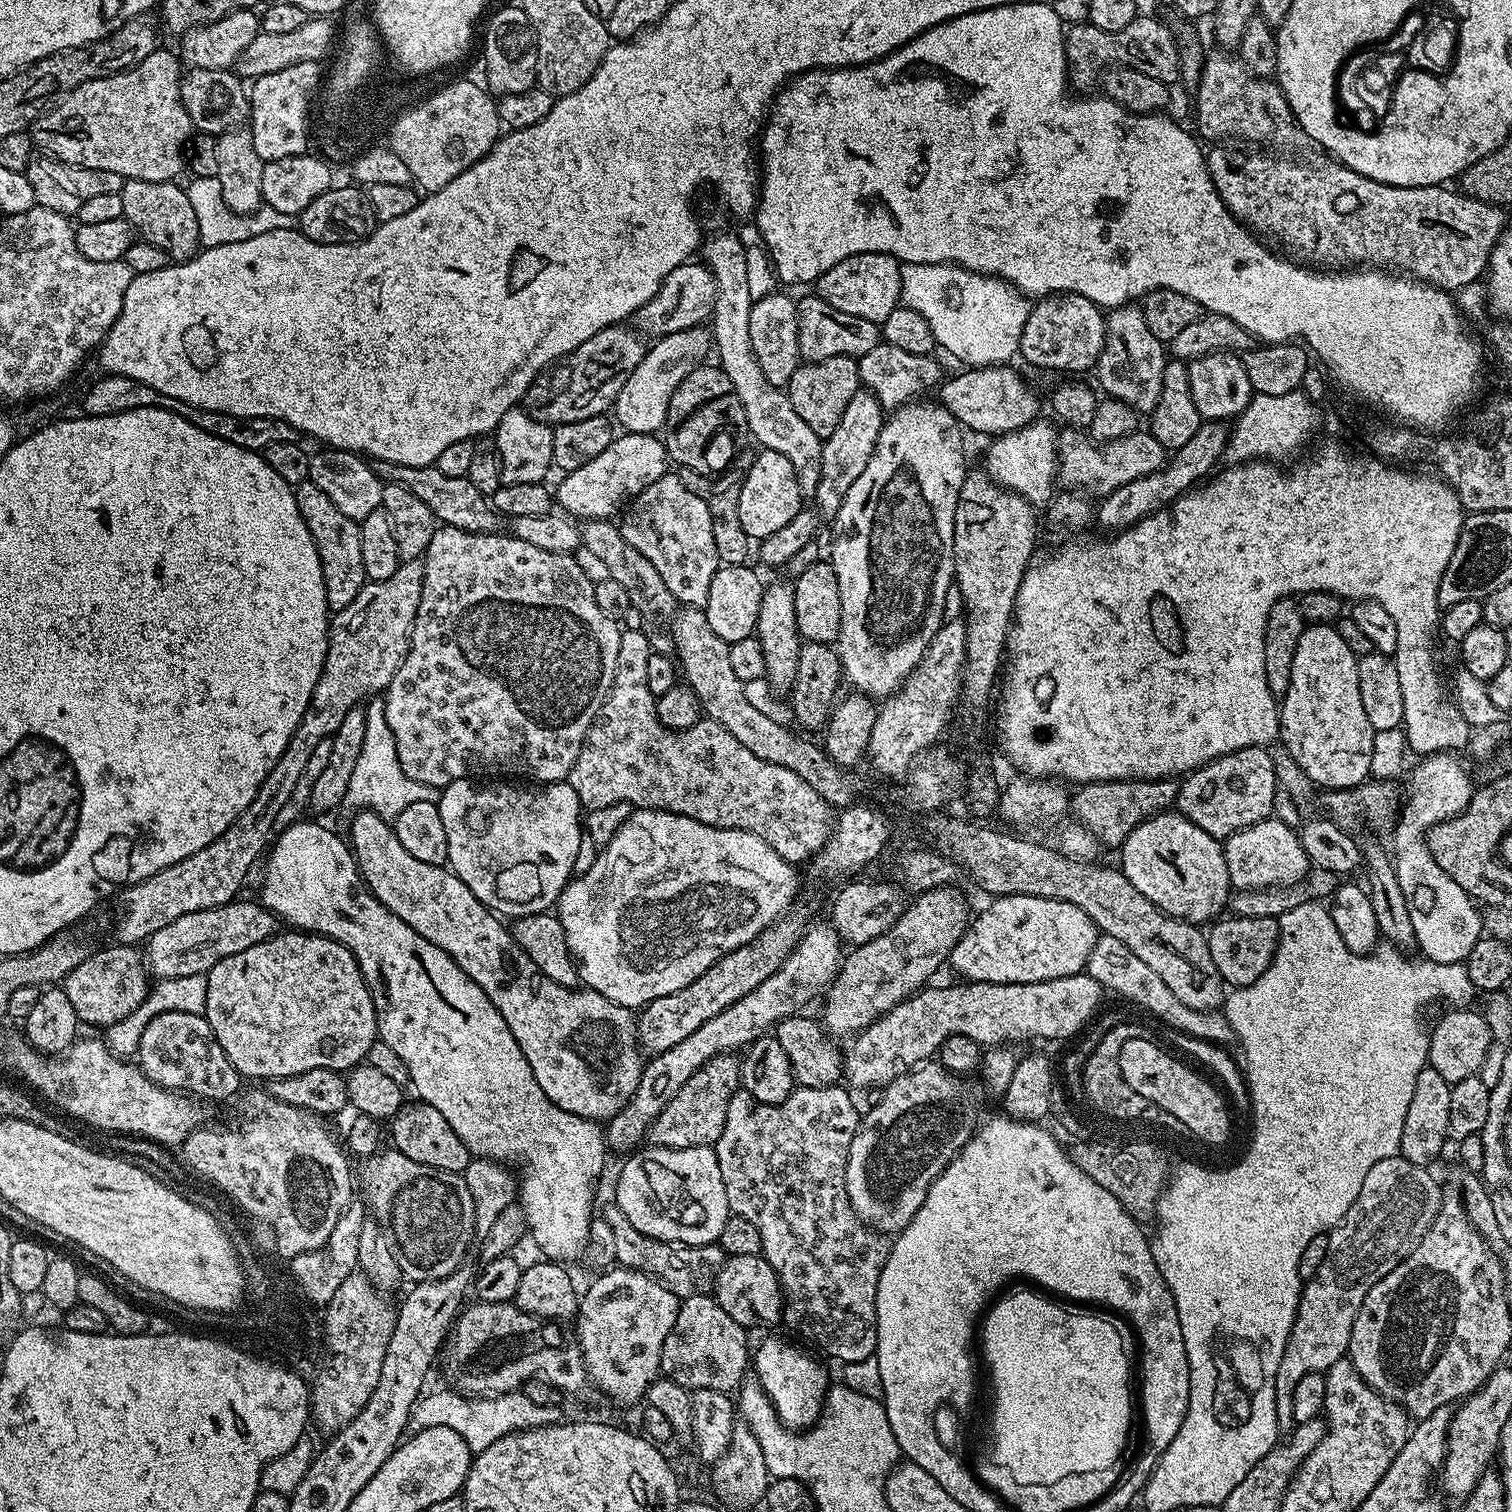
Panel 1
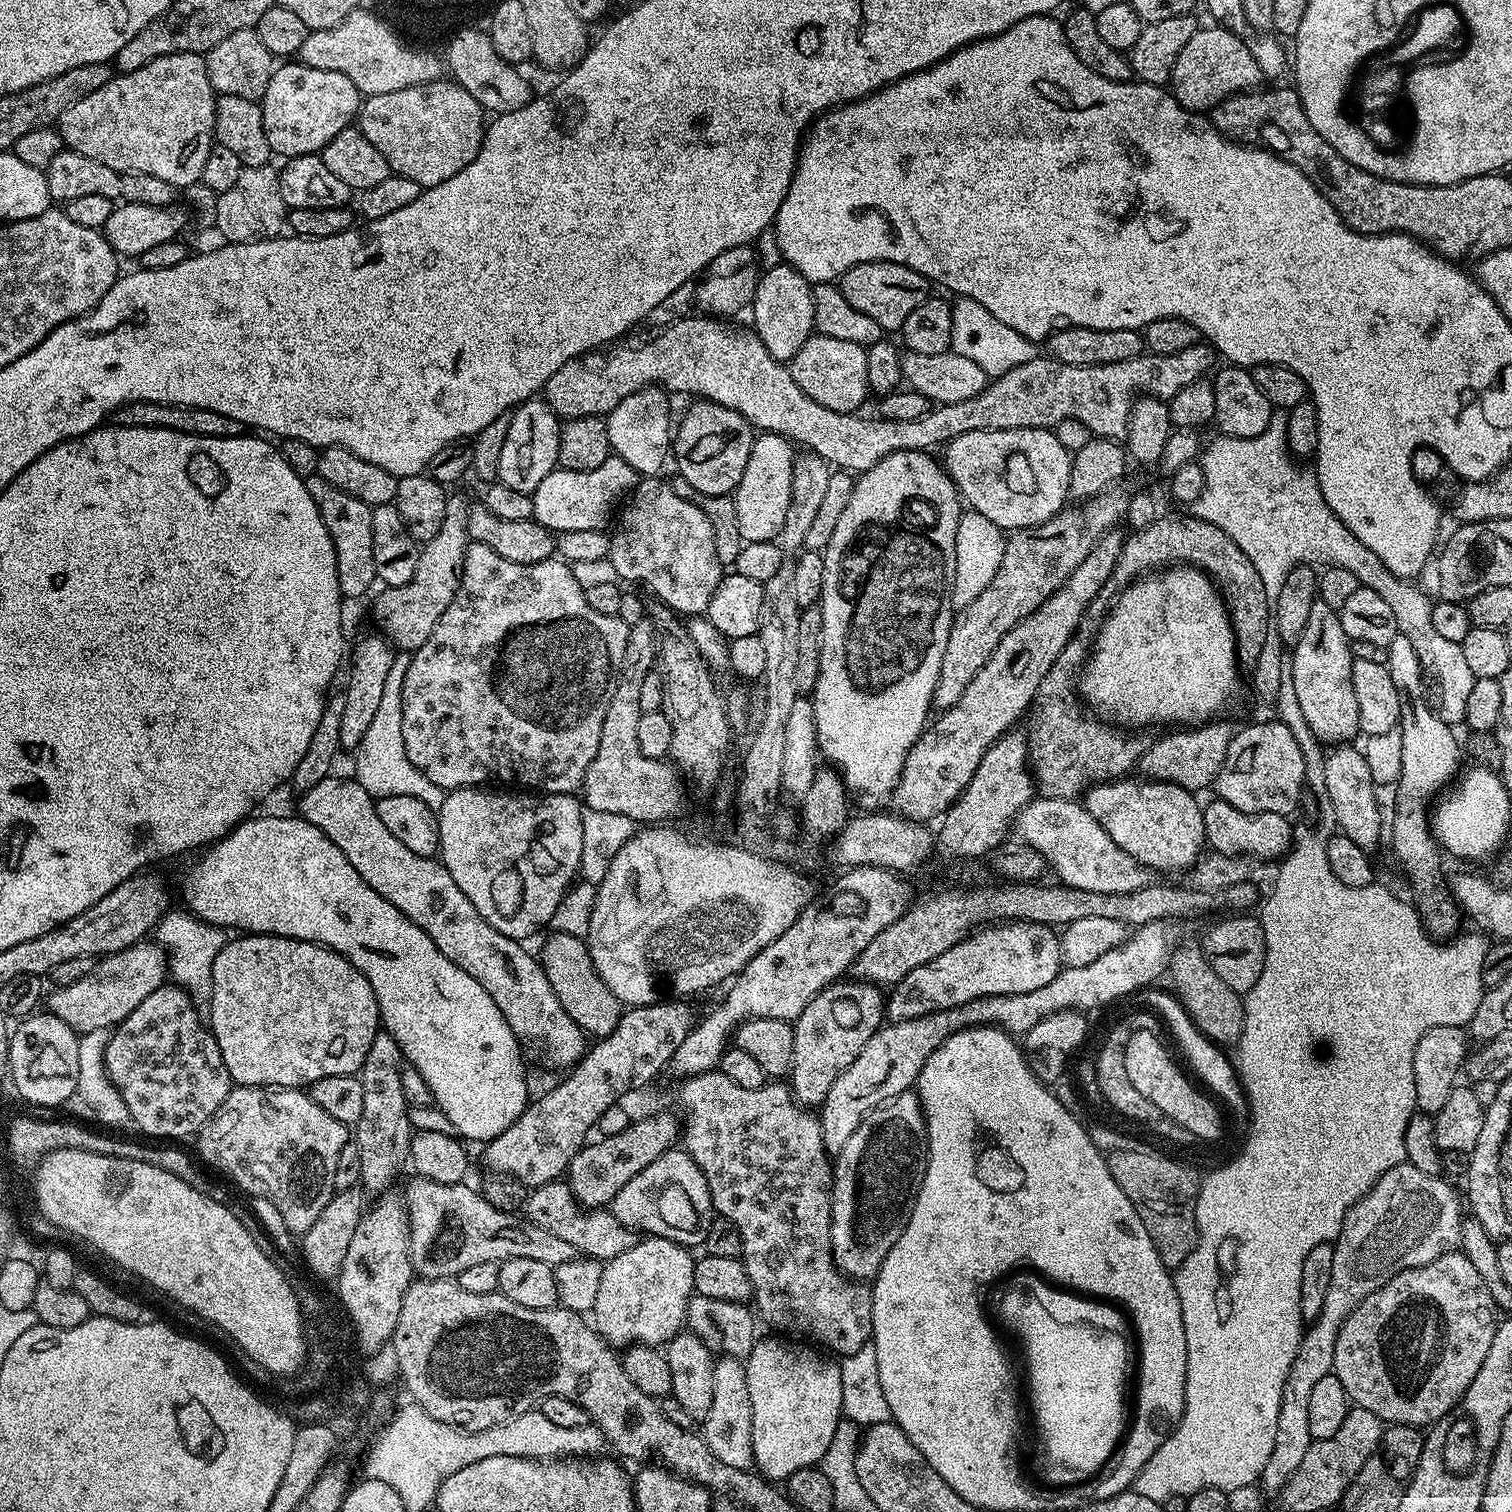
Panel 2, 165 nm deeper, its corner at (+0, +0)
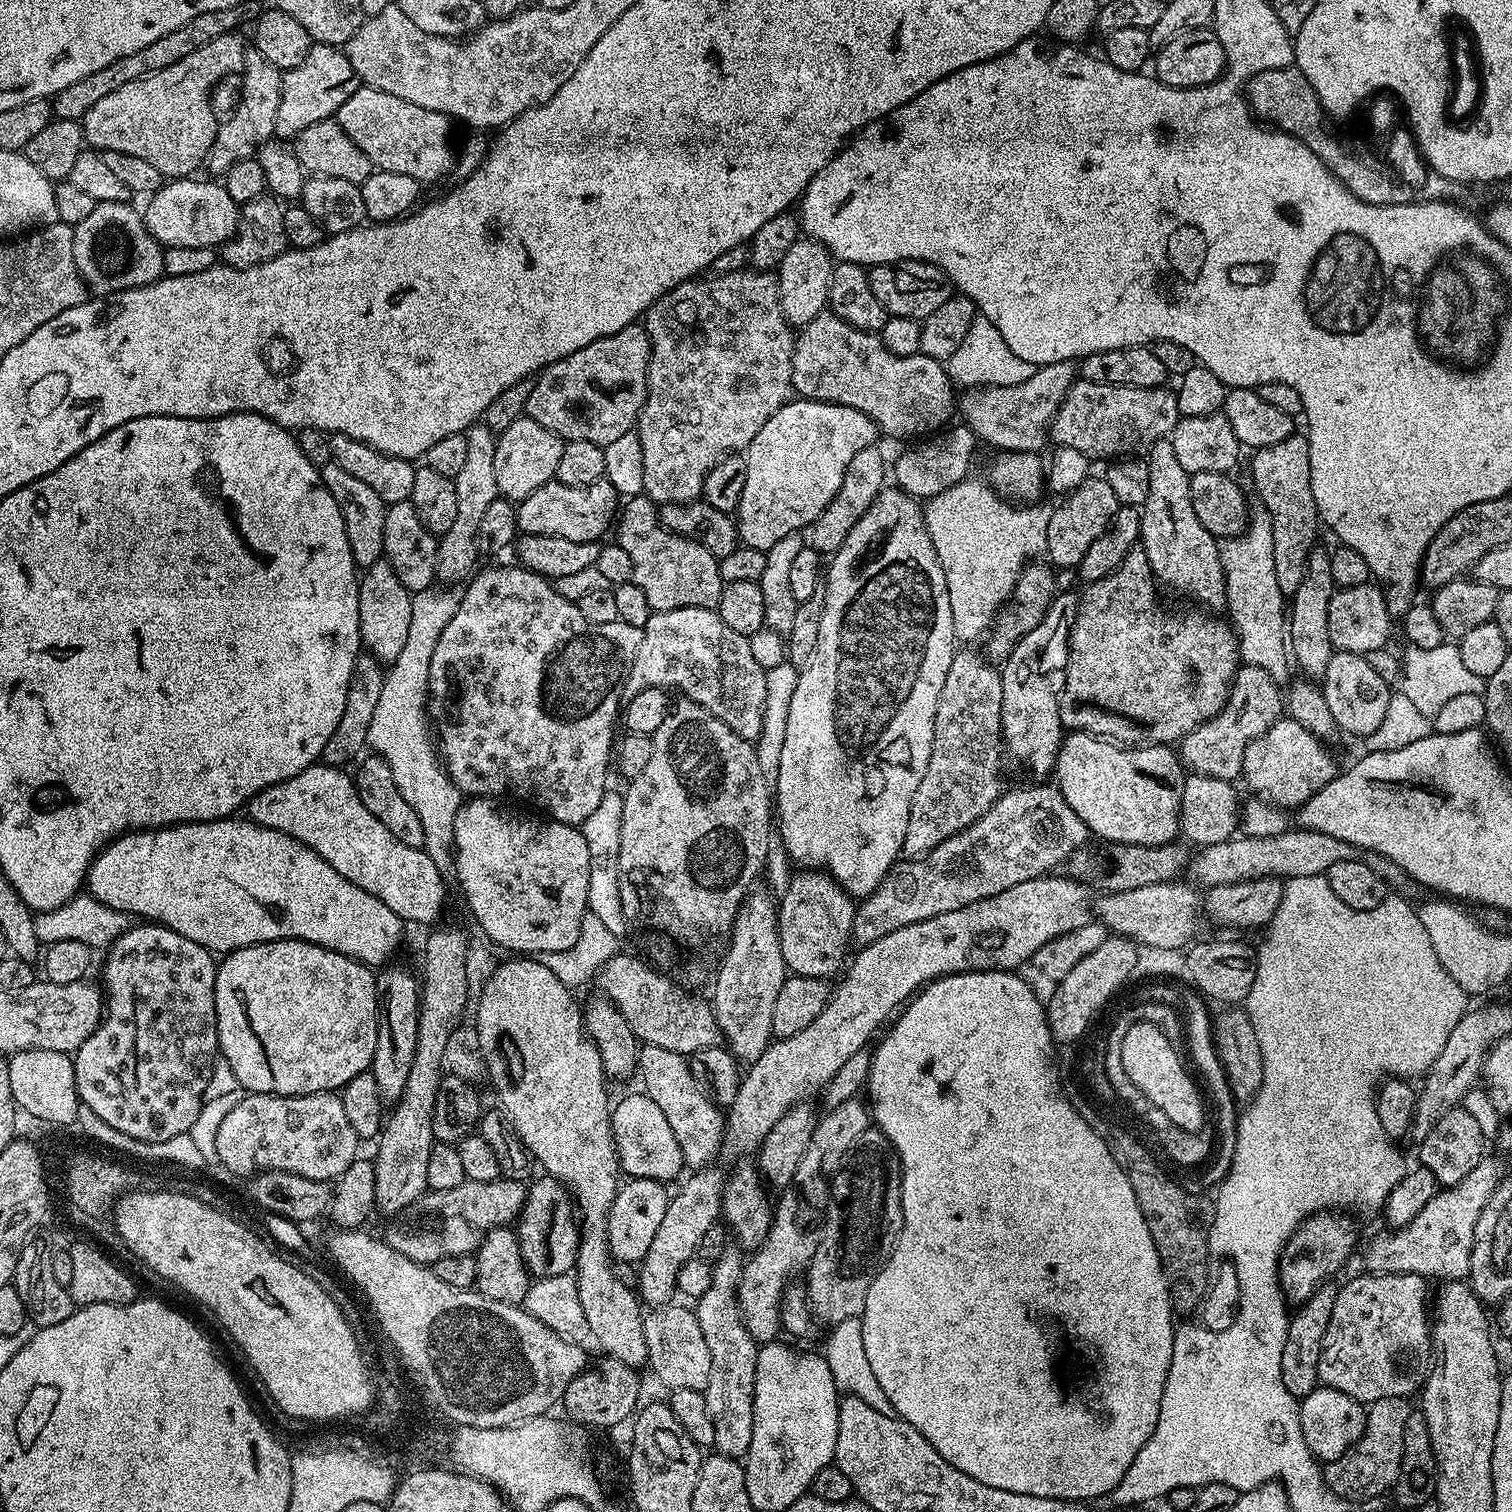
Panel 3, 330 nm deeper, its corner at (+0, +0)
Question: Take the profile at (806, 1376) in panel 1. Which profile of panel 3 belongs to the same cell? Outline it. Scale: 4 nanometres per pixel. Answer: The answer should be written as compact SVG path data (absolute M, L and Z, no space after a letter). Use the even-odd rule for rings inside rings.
M773 1342L771 1344L759 1345L756 1353L756 1377L754 1378L754 1402L752 1409L754 1410L754 1434L750 1438L750 1446L748 1447L748 1455L743 1457L742 1463L744 1473L746 1474L746 1490L750 1494L750 1502L753 1509L760 1508L780 1508L787 1510L791 1504L798 1502L798 1498L802 1498L811 1489L814 1482L814 1474L818 1474L818 1470L822 1470L827 1464L833 1463L836 1458L836 1443L838 1442L838 1410L840 1409L841 1397L836 1396L838 1386L834 1382L834 1374L830 1374L830 1366L824 1361L823 1355L819 1351L816 1352L799 1352L796 1348L791 1348L788 1344L780 1344L781 1342Z

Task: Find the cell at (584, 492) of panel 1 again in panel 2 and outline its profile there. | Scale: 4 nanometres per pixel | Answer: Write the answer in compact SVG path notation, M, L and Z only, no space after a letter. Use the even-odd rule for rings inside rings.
M615 454L608 455L606 462L602 462L602 466L594 466L594 470L575 472L557 466L553 472L546 474L546 478L542 478L542 482L538 482L536 489L530 493L534 502L532 519L553 534L566 530L603 529L612 507L614 512L637 483L638 473L634 466L630 466L630 462Z

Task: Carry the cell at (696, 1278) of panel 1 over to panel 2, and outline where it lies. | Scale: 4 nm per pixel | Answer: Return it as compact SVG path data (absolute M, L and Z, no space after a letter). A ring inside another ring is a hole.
M552 1180L549 1184L537 1184L528 1193L526 1205L527 1223L542 1226L542 1230L550 1230L550 1234L570 1242L577 1253L601 1262L618 1258L618 1254L626 1254L636 1245L637 1233L627 1228L611 1210L590 1208L576 1199L572 1188L563 1180Z

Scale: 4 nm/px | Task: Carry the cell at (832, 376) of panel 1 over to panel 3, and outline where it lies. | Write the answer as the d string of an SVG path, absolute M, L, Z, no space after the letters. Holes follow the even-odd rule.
M830 310L821 312L818 318L803 325L795 337L792 387L805 400L841 404L862 410L862 414L870 417L877 429L888 436L924 438L929 434L939 433L945 427L943 424L951 418L952 412L954 416L954 409L958 404L957 393L952 393L954 381L949 378L947 367L941 361L923 354L890 354L877 333L858 330L842 322L842 318L838 318Z

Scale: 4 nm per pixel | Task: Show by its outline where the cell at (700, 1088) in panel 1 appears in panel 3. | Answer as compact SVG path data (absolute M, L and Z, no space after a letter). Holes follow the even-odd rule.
M540 1174L533 1184L527 1185L524 1208L520 1211L514 1231L520 1240L522 1258L528 1267L529 1277L567 1276L575 1269L580 1230L574 1219L574 1201L568 1195L568 1189L553 1176Z

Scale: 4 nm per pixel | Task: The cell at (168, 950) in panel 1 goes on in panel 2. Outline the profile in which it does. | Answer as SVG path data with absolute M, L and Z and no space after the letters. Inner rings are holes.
M148 943L132 944L126 950L105 955L78 982L57 987L56 993L47 997L47 1011L81 1033L99 1028L110 1030L122 1023L154 990L165 987L170 976L169 953L159 943Z

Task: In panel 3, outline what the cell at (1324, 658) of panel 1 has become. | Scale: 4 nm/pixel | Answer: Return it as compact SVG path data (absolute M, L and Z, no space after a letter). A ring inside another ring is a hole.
M1313 550L1308 555L1306 574L1302 578L1302 586L1290 597L1290 615L1288 616L1288 639L1290 652L1294 657L1294 664L1300 668L1305 677L1323 677L1326 666L1333 654L1330 642L1330 630L1326 630L1326 618L1330 614L1330 598L1337 591L1337 586L1330 574L1329 553ZM1300 667L1300 668L1299 668Z

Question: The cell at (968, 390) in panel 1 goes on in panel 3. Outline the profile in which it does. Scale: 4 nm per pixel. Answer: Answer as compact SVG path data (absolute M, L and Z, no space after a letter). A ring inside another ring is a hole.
M803 398L789 399L747 444L746 486L734 519L745 548L770 549L790 534L807 529L830 506L846 466L858 450L877 443L875 422L862 410Z

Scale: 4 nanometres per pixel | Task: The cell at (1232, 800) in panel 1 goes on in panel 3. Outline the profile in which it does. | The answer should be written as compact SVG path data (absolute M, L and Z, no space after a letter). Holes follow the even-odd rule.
M1291 718L1276 720L1266 734L1246 746L1242 780L1256 791L1253 793L1259 799L1279 804L1285 810L1299 809L1338 774L1336 760L1324 744L1327 743L1321 737L1306 730L1306 726L1298 726Z

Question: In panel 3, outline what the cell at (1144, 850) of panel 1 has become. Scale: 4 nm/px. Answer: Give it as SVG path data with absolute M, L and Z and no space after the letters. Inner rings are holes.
M1069 731L1060 741L1060 753L1056 759L1054 769L1054 784L1059 788L1062 798L1086 822L1089 833L1093 837L1101 836L1101 841L1114 844L1141 844L1142 846L1158 846L1159 844L1171 844L1180 836L1180 803L1182 802L1182 790L1186 779L1186 768L1179 755L1171 747L1163 744L1145 744L1143 746L1121 746L1111 740L1105 740L1099 736L1091 736L1089 732Z

